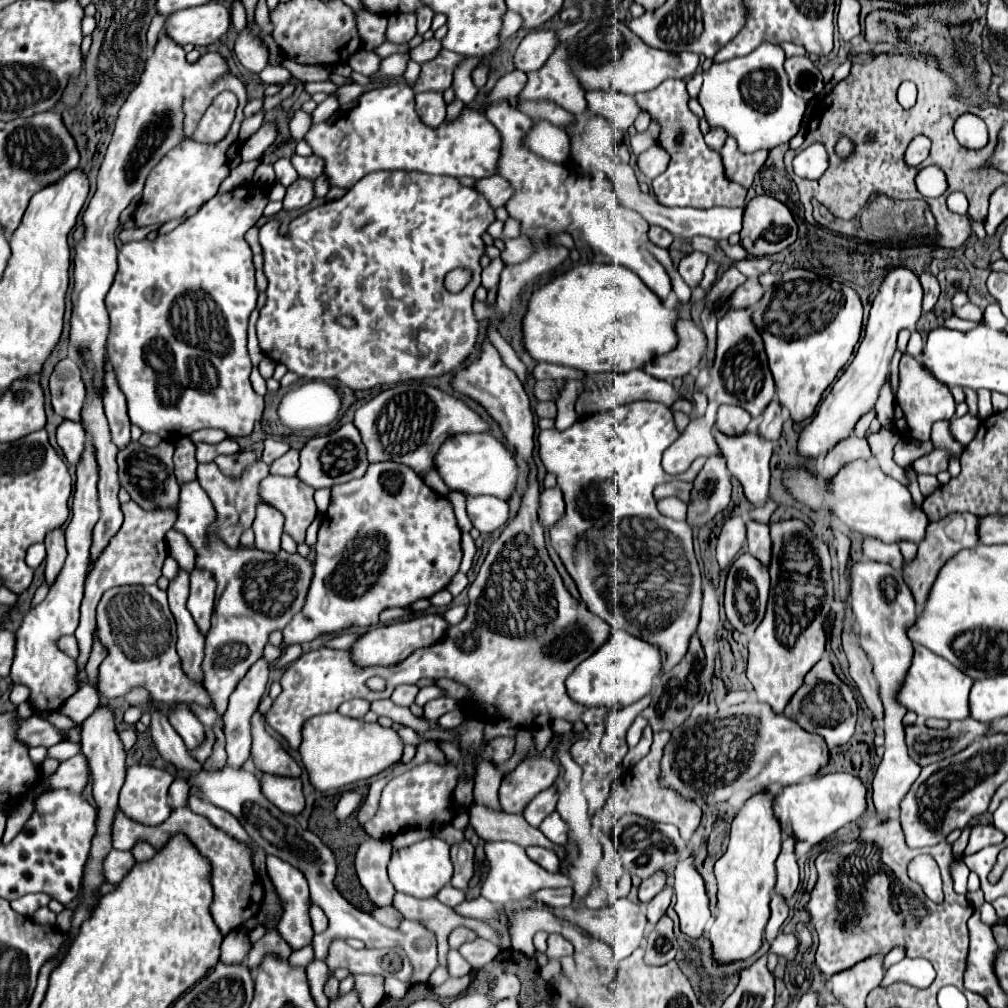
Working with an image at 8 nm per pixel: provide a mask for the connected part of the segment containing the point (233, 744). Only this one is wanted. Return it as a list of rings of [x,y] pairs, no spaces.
[[[259,658],[243,676],[243,680],[237,684],[235,692],[229,698],[229,708],[225,712],[225,744],[227,744],[227,766],[239,770],[245,760],[249,758],[251,748],[251,734],[249,734],[249,718],[257,710],[257,704],[267,688],[267,676],[269,676],[269,662]]]

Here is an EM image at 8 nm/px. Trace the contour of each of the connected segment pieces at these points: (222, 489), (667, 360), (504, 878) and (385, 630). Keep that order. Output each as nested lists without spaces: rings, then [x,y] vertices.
[[[255,460],[255,464],[251,464],[251,468],[245,468],[243,476],[239,478],[231,478],[225,476],[215,462],[209,464],[199,464],[197,468],[197,482],[203,486],[203,490],[207,492],[213,508],[215,508],[215,522],[213,522],[213,532],[217,534],[217,538],[221,538],[229,548],[239,548],[239,538],[241,534],[251,528],[253,520],[255,520],[255,506],[257,506],[257,492],[259,492],[259,482],[269,476],[269,465],[263,460]]]
[[[677,320],[675,332],[679,336],[679,344],[671,352],[667,352],[667,356],[657,356],[655,360],[651,360],[651,364],[643,368],[647,374],[661,380],[673,380],[697,368],[707,346],[703,330],[691,320]]]
[[[487,842],[485,854],[489,860],[489,874],[483,880],[481,886],[481,896],[487,898],[493,904],[507,904],[507,902],[517,902],[533,896],[541,888],[563,888],[569,886],[569,878],[565,874],[549,874],[539,864],[535,864],[523,848],[511,842]]]
[[[433,614],[419,616],[419,618],[413,618],[413,620],[409,620],[409,622],[395,622],[395,624],[389,624],[389,626],[371,628],[369,632],[361,634],[361,636],[355,640],[355,644],[349,648],[351,662],[355,662],[355,664],[361,666],[361,668],[399,664],[399,662],[403,662],[407,656],[411,656],[415,650],[427,648],[427,646],[439,642],[439,640],[443,638],[445,630],[447,630],[447,622],[445,622],[441,616],[433,616]]]

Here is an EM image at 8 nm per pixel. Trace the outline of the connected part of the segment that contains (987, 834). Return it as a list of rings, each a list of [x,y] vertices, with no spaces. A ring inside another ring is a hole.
[[[977,824],[977,826],[971,828],[969,844],[967,844],[963,856],[975,854],[975,852],[979,852],[979,850],[985,848],[985,846],[999,844],[1003,838],[1005,838],[1005,834],[1003,834],[1001,830],[997,830],[995,826],[991,826],[991,824]]]

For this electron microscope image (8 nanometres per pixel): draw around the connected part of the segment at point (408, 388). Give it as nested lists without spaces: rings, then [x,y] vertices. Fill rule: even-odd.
[[[401,382],[401,384],[395,384],[395,386],[379,392],[375,398],[371,398],[367,404],[363,404],[355,412],[353,424],[355,424],[355,428],[359,428],[363,444],[367,448],[369,462],[393,460],[393,462],[413,468],[417,474],[433,468],[433,456],[439,450],[439,446],[445,442],[445,438],[459,434],[459,432],[485,432],[487,430],[487,424],[481,420],[481,416],[475,414],[465,402],[461,402],[459,398],[445,394],[433,386],[421,384],[421,382]]]

